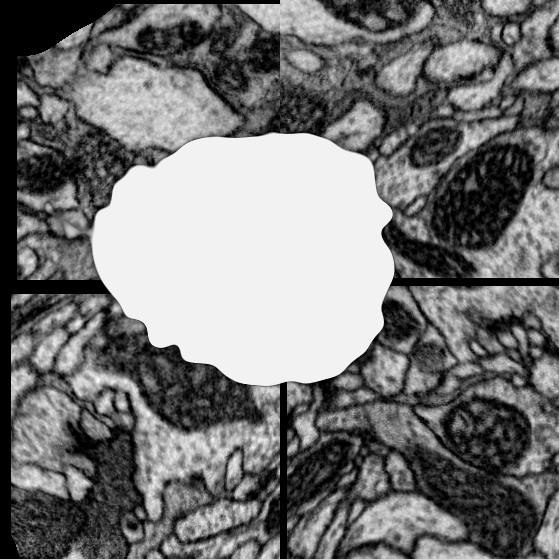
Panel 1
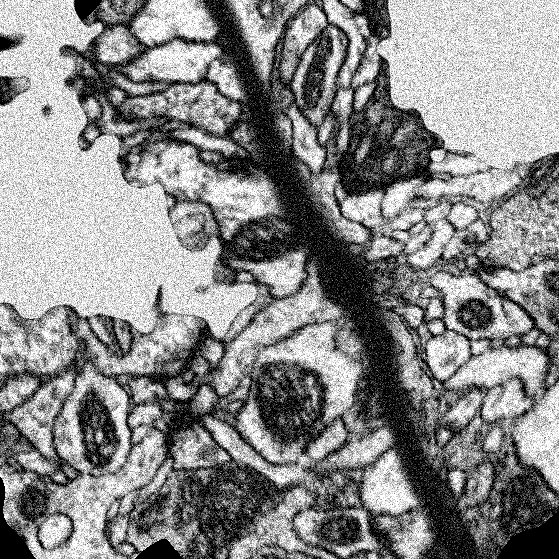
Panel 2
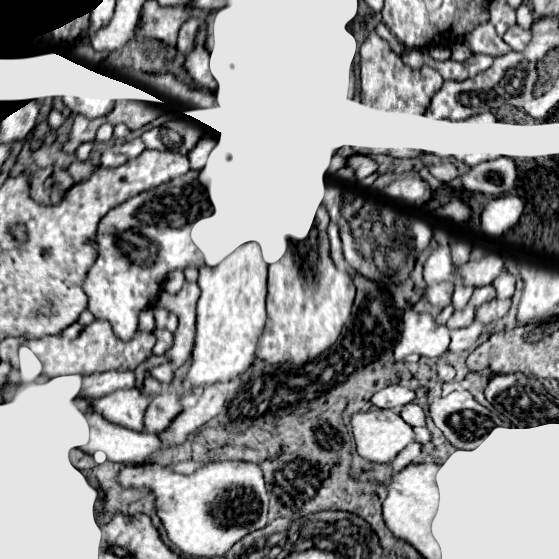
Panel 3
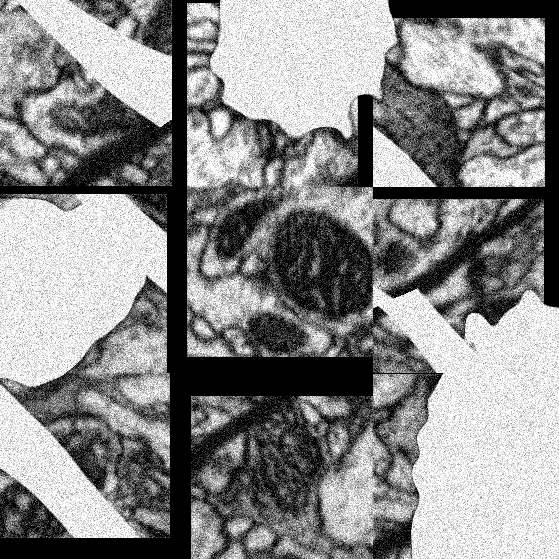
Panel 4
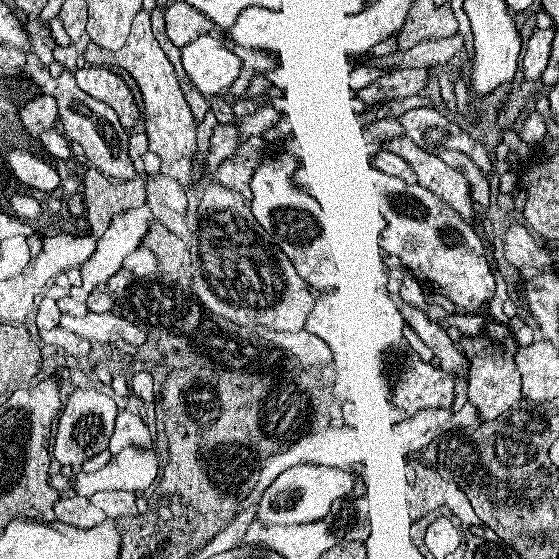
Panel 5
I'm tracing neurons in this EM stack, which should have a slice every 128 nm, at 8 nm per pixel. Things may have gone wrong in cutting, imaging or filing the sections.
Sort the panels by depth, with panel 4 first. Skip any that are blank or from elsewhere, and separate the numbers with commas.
4, 1, 3, 5, 2

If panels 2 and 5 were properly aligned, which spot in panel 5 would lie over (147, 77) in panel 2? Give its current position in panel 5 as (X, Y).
(273, 41)

